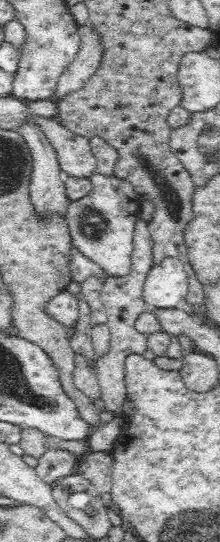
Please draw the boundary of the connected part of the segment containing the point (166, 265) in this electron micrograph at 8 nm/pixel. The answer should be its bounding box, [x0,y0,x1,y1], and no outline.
[142,256,189,308]

